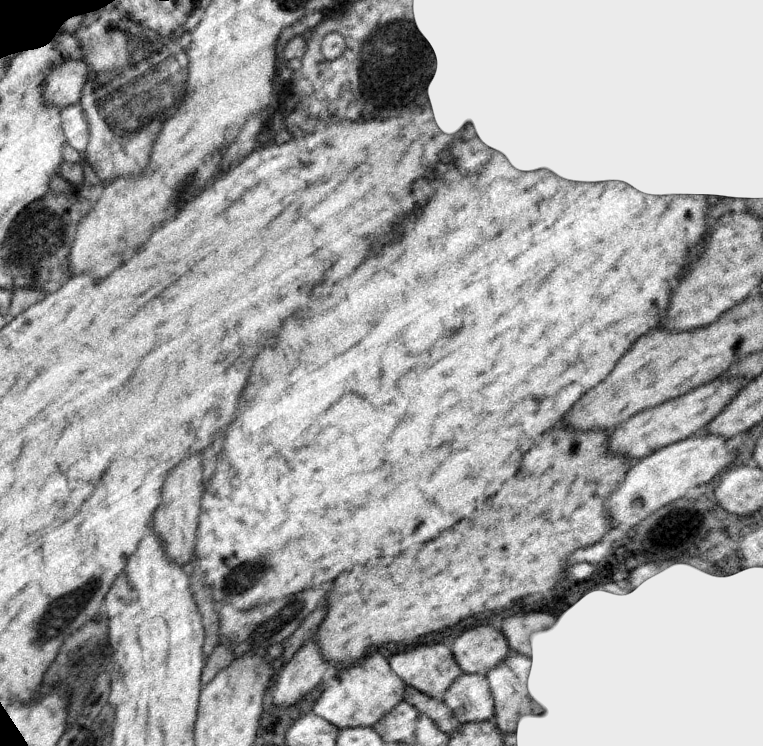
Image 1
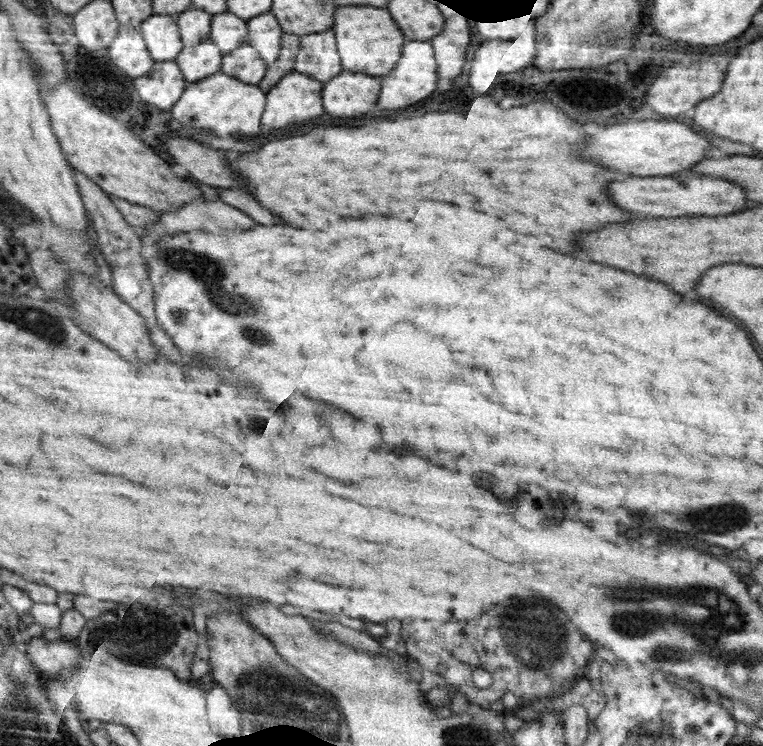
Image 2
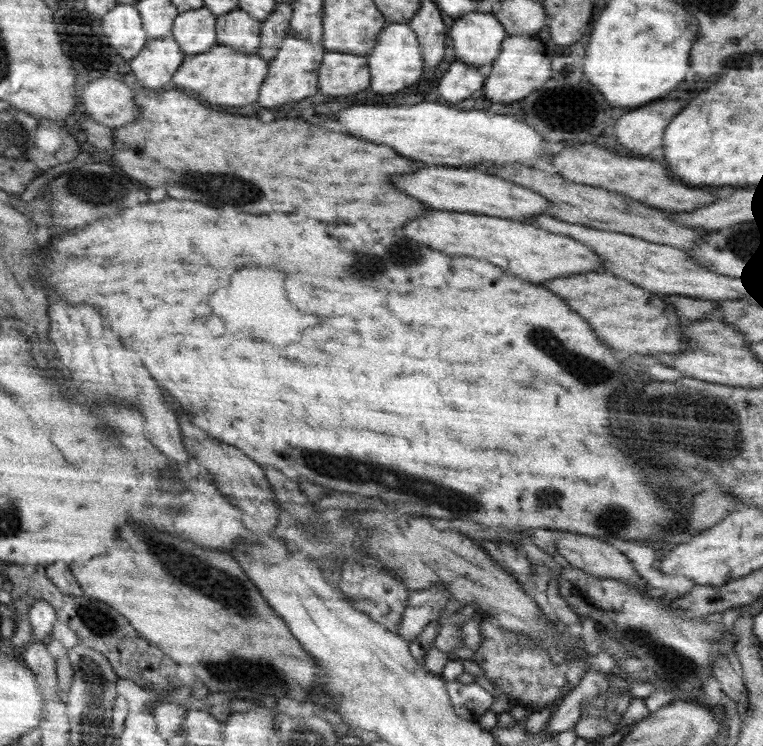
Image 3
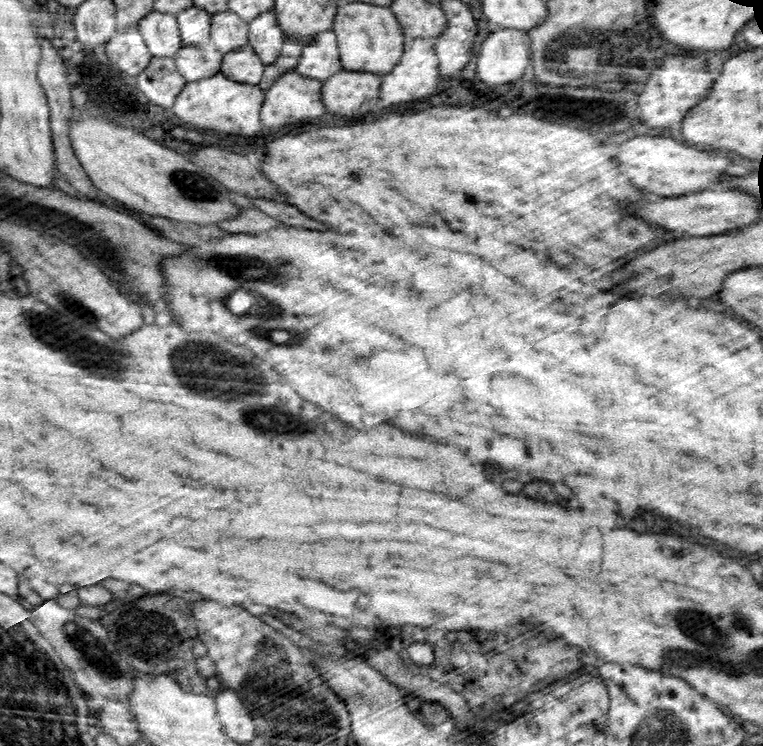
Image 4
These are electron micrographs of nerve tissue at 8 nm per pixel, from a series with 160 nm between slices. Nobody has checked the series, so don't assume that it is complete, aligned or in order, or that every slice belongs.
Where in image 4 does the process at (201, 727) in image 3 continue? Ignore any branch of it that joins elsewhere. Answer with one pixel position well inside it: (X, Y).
(238, 723)

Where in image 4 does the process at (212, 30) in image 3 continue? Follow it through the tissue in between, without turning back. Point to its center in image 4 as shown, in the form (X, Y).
(197, 62)

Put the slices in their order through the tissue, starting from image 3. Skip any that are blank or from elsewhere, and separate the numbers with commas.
3, 1, 2, 4

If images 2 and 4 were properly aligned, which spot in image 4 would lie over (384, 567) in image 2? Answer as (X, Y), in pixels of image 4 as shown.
(388, 572)

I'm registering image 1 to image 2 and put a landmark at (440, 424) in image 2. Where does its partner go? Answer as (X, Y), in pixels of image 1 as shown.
(400, 295)

